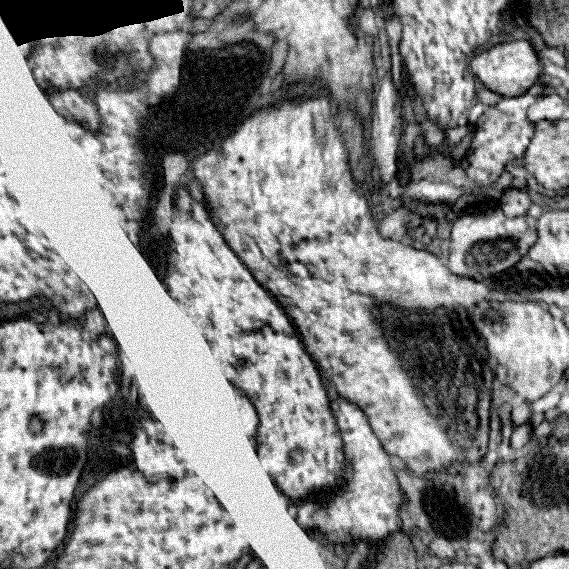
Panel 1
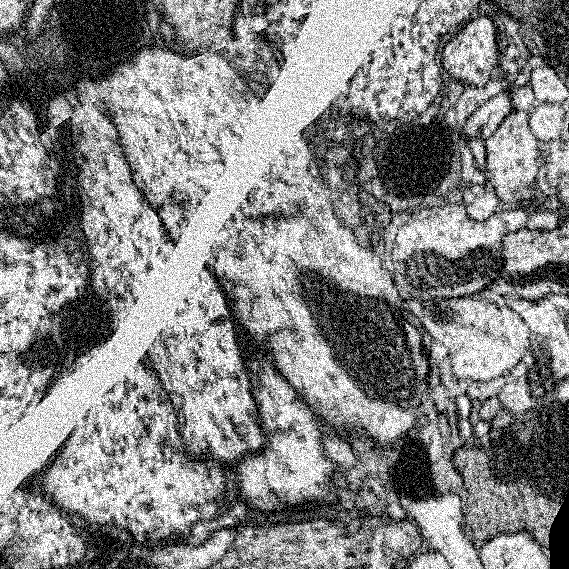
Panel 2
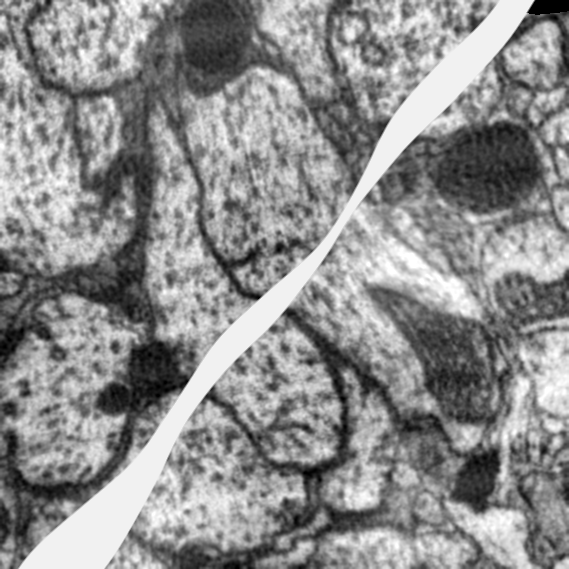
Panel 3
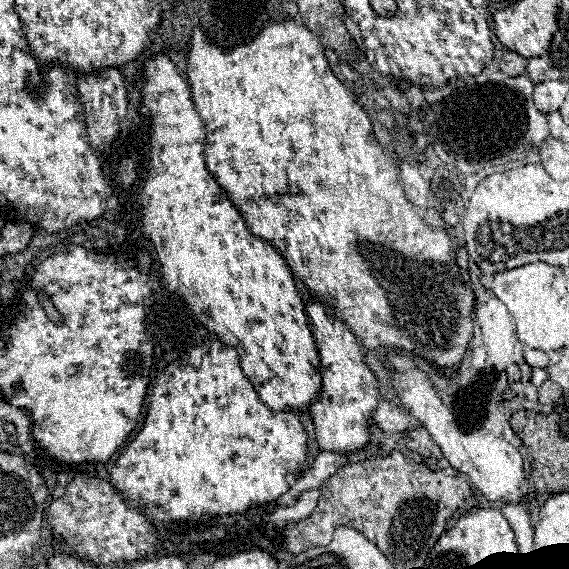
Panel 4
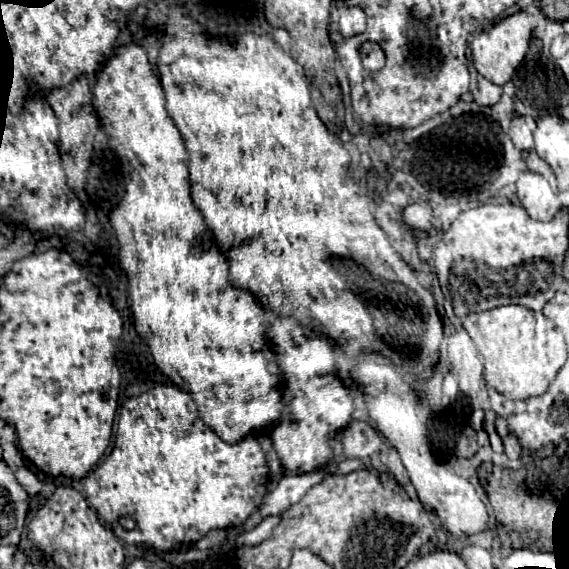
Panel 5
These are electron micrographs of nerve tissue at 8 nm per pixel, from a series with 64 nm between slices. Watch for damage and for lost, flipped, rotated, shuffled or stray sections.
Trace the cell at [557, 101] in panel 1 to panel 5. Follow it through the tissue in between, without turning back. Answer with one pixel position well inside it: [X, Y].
[521, 129]

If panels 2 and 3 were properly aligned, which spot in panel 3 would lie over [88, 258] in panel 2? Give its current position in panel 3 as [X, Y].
[151, 311]

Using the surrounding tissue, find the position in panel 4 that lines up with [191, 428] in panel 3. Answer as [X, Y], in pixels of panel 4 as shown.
[197, 378]

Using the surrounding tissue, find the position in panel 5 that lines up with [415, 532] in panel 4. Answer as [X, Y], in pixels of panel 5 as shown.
[376, 558]

